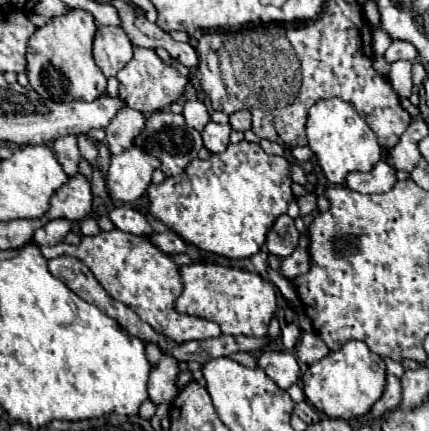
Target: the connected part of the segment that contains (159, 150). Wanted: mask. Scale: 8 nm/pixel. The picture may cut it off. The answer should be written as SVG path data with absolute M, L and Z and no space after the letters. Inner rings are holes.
M156 111L156 113L148 115L148 123L146 123L142 135L138 139L134 139L134 145L138 145L138 147L144 145L146 151L150 151L154 157L158 157L162 161L162 167L160 167L162 173L166 177L174 177L174 175L180 175L192 159L196 159L198 151L202 149L202 137L196 129L186 125L182 115L174 115L170 111Z

